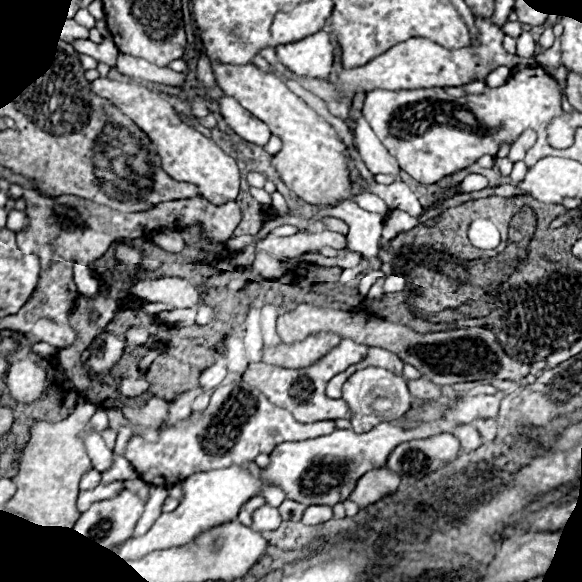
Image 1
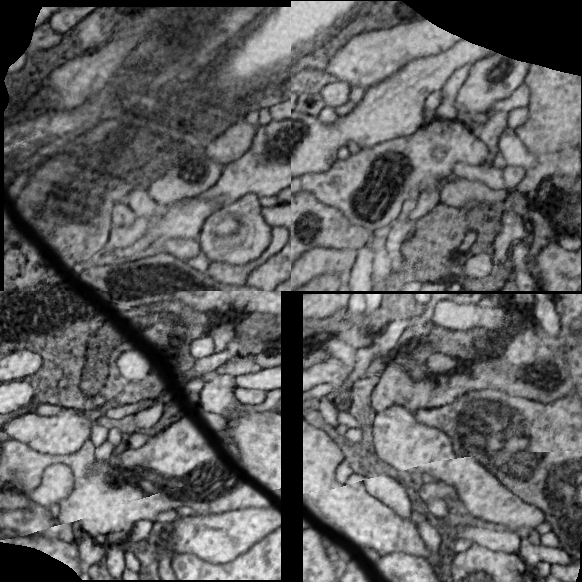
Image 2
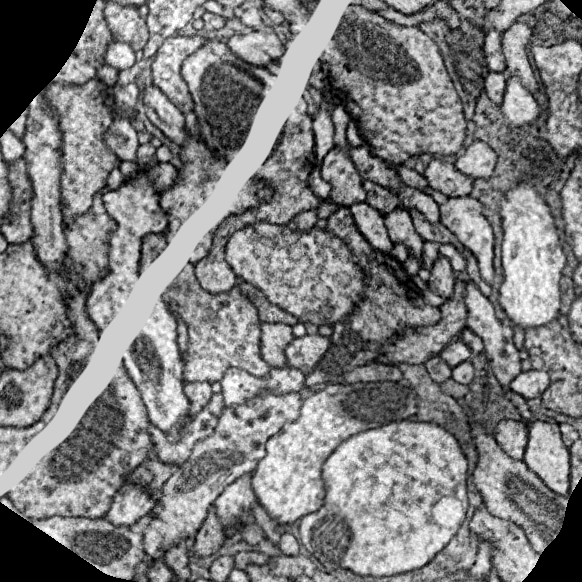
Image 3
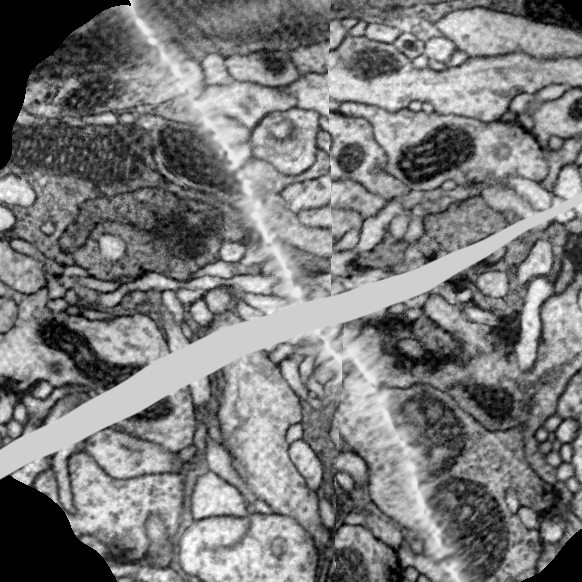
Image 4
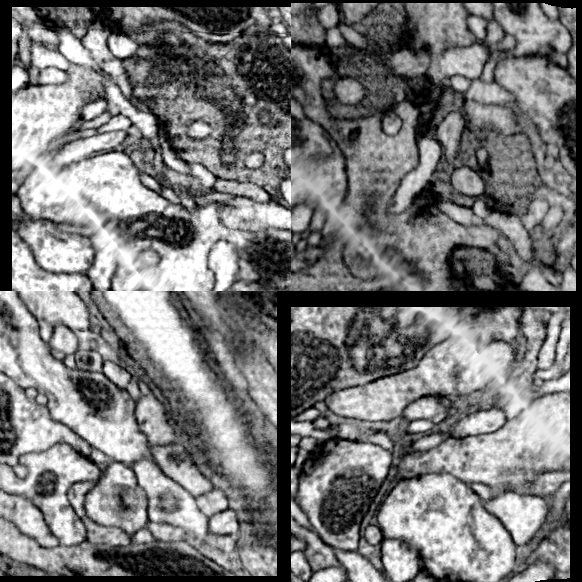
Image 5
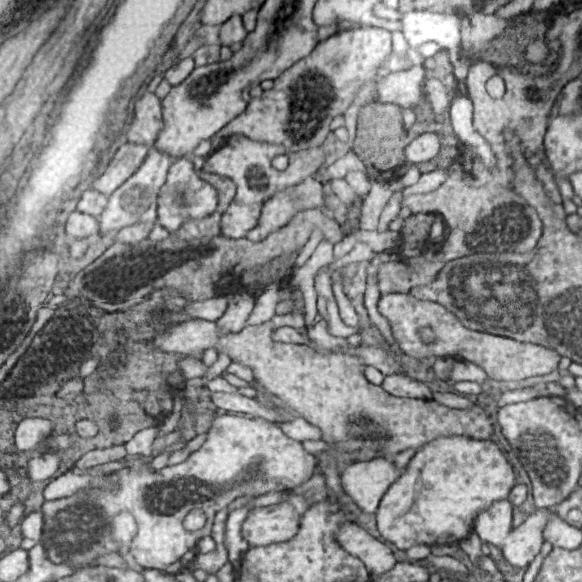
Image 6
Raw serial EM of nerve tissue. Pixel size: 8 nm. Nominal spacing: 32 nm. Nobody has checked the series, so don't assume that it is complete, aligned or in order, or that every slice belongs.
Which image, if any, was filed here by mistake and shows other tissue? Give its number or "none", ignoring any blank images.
3

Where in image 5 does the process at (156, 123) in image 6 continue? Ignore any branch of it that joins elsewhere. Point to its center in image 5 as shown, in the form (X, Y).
(150, 415)

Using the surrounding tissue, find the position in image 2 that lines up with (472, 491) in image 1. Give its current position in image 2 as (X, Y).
(132, 145)

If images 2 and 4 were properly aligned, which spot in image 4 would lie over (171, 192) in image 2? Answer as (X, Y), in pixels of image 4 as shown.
(245, 71)

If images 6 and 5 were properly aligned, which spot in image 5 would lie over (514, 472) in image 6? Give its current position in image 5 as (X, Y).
(376, 513)

